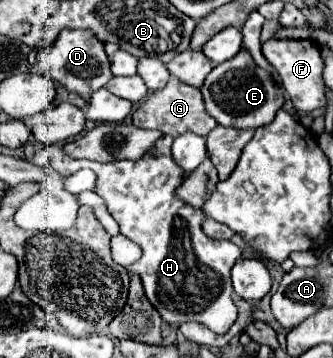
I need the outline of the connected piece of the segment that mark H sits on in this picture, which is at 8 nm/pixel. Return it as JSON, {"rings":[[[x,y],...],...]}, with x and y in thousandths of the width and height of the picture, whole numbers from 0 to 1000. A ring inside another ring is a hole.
{"rings":[[[492,377],[462,405],[462,433],[432,433],[414,450],[330,450],[330,455],[294,455],[294,450],[228,450],[204,439],[180,405],[138,405],[90,444],[114,466],[144,466],[180,489],[216,489],[228,472],[264,466],[288,483],[288,539],[318,561],[330,601],[354,617],[360,651],[396,668],[426,690],[426,718],[402,740],[384,746],[390,763],[414,763],[438,813],[438,830],[450,846],[474,863],[486,891],[498,902],[559,902],[559,897],[601,897],[619,913],[631,913],[643,930],[673,936],[679,919],[691,919],[709,897],[709,852],[697,841],[697,785],[691,785],[691,751],[721,718],[721,696],[697,673],[643,673],[619,662],[607,645],[607,623],[619,612],[607,584],[583,584],[565,567],[547,567],[547,556],[529,550],[529,522],[553,506],[553,478],[535,466],[511,427],[517,383]]]}

